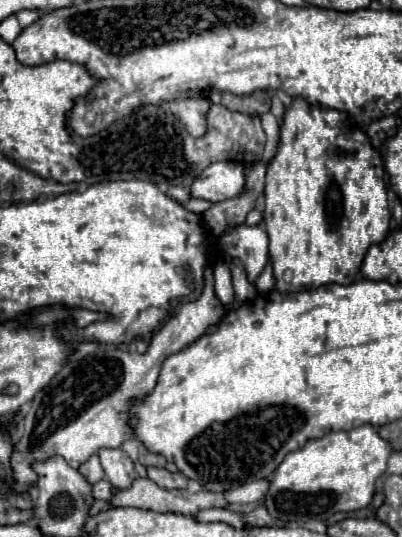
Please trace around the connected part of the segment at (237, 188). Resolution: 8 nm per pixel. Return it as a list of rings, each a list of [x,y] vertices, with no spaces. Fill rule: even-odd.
[[[212,163],[194,179],[194,183],[190,185],[190,195],[218,203],[236,197],[244,189],[244,183],[246,177],[242,163]]]

